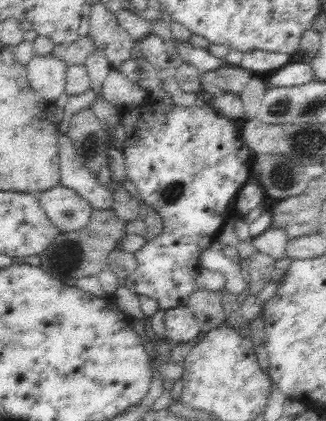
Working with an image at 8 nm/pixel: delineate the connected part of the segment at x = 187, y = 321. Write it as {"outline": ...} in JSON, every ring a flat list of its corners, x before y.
{"outline":[[187,306,165,310,165,337,171,344,192,341,201,333,196,317]]}

